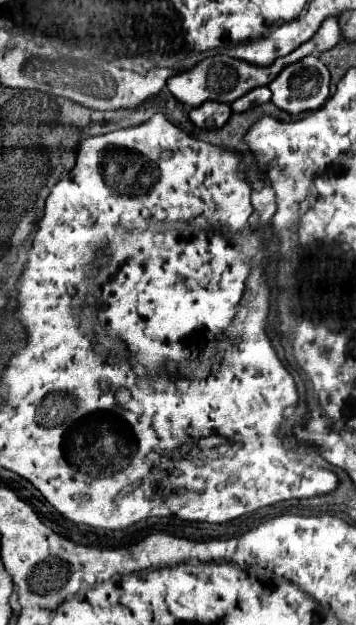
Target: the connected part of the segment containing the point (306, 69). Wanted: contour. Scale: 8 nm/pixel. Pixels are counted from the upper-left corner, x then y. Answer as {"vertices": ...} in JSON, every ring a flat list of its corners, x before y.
{"vertices":[[309,55,287,65,269,87,273,91,273,103,279,109,299,115,323,105,329,95,329,71,315,55]]}

